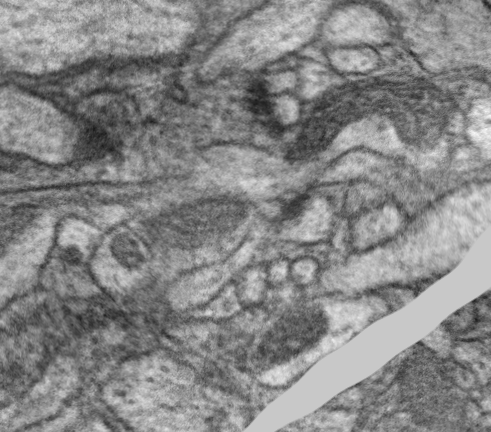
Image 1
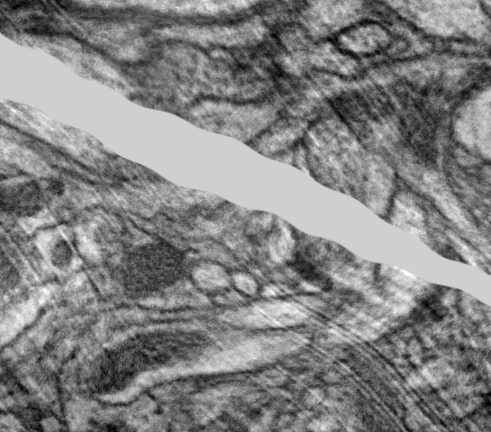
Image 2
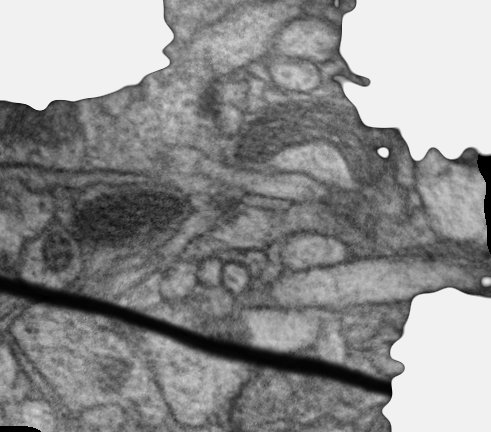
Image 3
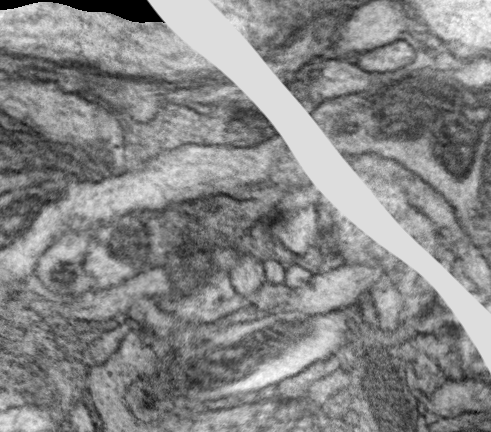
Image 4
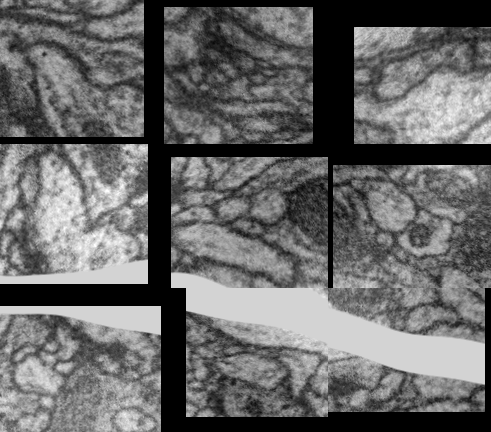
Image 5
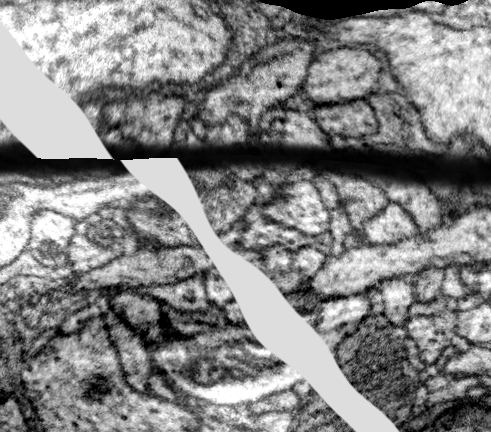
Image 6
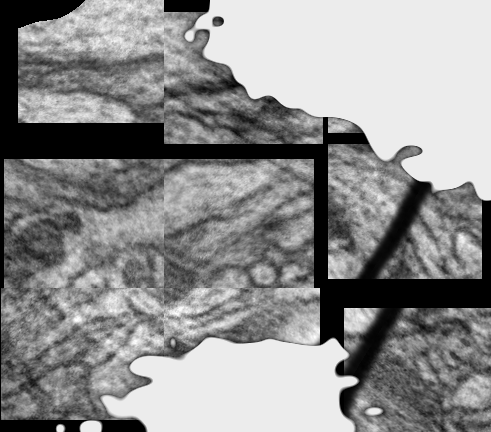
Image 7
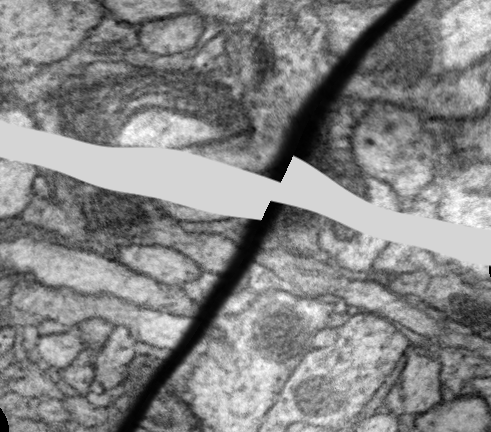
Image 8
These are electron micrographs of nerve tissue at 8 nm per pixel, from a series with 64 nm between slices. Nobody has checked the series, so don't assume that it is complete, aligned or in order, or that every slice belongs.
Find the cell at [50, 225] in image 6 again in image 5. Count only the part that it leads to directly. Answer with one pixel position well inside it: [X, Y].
[427, 239]

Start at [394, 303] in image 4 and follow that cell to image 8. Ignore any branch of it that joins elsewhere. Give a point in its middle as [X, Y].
[120, 351]

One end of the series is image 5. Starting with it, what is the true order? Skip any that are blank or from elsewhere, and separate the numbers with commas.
5, 2, 7, 4, 6, 1, 3, 8

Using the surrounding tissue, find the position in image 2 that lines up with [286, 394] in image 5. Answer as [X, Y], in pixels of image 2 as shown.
[187, 431]

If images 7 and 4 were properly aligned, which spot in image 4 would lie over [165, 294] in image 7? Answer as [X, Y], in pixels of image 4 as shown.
[176, 289]

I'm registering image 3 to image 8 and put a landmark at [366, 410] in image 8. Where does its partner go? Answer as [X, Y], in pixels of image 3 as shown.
[53, 394]

